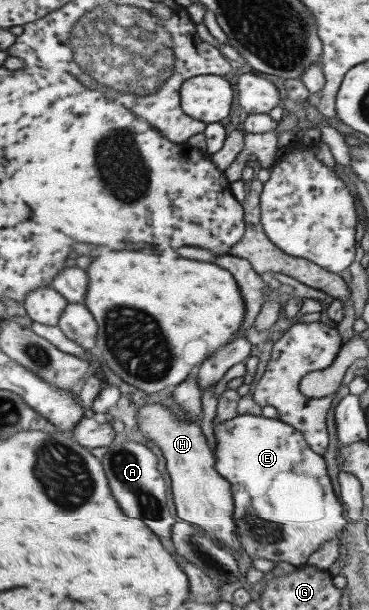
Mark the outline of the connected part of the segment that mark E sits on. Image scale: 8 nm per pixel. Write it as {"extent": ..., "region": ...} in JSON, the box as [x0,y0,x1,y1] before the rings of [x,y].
{"extent":[212,414,347,567],"region":[[[251,414],[213,423],[212,430],[215,438],[214,470],[230,483],[234,509],[232,517],[241,551],[252,559],[265,558],[297,567],[303,565],[323,542],[337,540],[341,544],[347,526],[343,508],[332,492],[322,455],[309,449],[299,431],[277,418]]]}

